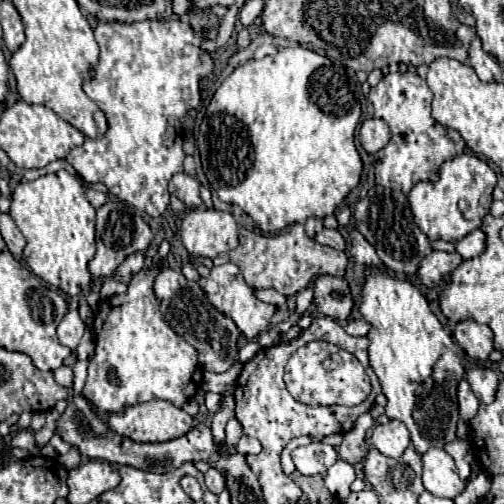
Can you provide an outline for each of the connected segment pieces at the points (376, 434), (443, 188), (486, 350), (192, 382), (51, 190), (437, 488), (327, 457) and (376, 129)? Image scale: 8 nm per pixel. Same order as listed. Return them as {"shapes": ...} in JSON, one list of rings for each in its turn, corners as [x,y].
{"shapes":[[[[389,420],[387,424],[375,424],[371,432],[371,442],[373,446],[391,458],[399,458],[407,446],[411,444],[409,430],[403,422],[399,420]]],[[[469,152],[457,154],[439,166],[439,180],[417,182],[409,192],[409,204],[415,224],[427,234],[429,240],[443,238],[457,242],[459,238],[479,228],[483,216],[491,208],[491,194],[495,184],[497,174],[485,160]]],[[[473,320],[459,322],[453,330],[453,336],[467,356],[475,360],[487,360],[493,352],[493,332],[485,324],[477,324]]],[[[163,258],[159,266],[143,268],[131,278],[123,294],[111,296],[99,306],[93,324],[95,354],[89,362],[89,374],[81,392],[99,412],[119,412],[127,406],[153,398],[183,406],[203,384],[203,370],[197,360],[197,350],[177,336],[165,322],[153,294],[153,282],[165,266],[167,260]]],[[[59,170],[53,174],[39,176],[31,182],[19,182],[13,190],[11,198],[11,218],[15,220],[17,228],[23,232],[27,246],[23,250],[23,260],[31,268],[35,276],[43,282],[63,290],[69,296],[77,296],[81,290],[91,286],[91,272],[89,262],[95,256],[95,208],[85,198],[85,188],[81,180],[67,170]]],[[[429,448],[423,456],[423,486],[435,496],[455,498],[463,490],[453,458],[443,448]]],[[[311,442],[307,446],[295,448],[291,452],[291,458],[303,476],[313,476],[325,474],[327,468],[337,460],[337,452],[333,446],[327,446],[323,442]]],[[[365,120],[359,130],[359,142],[369,154],[375,154],[377,150],[385,148],[389,142],[387,124],[383,124],[383,120]]]]}

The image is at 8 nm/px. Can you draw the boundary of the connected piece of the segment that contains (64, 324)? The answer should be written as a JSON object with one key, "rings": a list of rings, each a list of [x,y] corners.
{"rings":[[[69,310],[67,316],[61,320],[59,328],[57,328],[57,338],[63,346],[71,348],[71,356],[65,360],[65,366],[73,366],[75,360],[77,360],[77,346],[81,342],[81,336],[83,336],[83,330],[85,330],[85,324],[83,320],[79,318],[79,312],[77,310]]]}

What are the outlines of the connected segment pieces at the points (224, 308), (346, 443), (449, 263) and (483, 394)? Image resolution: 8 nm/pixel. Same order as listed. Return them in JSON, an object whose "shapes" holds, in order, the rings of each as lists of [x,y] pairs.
{"shapes":[[[[225,262],[221,266],[213,266],[211,268],[211,274],[207,278],[201,278],[199,280],[201,288],[205,290],[207,298],[211,300],[211,304],[215,304],[215,308],[219,308],[223,314],[231,316],[235,320],[235,324],[239,326],[239,330],[247,336],[247,338],[253,338],[257,336],[259,332],[263,332],[267,326],[269,326],[269,320],[273,316],[273,312],[277,310],[275,306],[271,304],[265,304],[265,302],[259,302],[253,294],[251,294],[251,288],[243,282],[243,276],[239,276],[239,268],[231,262]]],[[[347,432],[345,438],[343,438],[343,444],[339,448],[339,456],[343,460],[347,460],[349,464],[357,464],[357,462],[363,462],[365,460],[365,434],[361,432]]],[[[433,250],[431,254],[427,254],[421,264],[419,264],[419,278],[425,286],[429,288],[437,288],[441,284],[441,280],[459,264],[463,262],[463,258],[457,252],[441,252],[441,250]]],[[[471,368],[471,370],[467,370],[465,378],[471,384],[475,396],[479,396],[479,402],[489,404],[491,400],[495,400],[495,392],[497,392],[497,384],[499,384],[499,376],[495,370]]]]}

